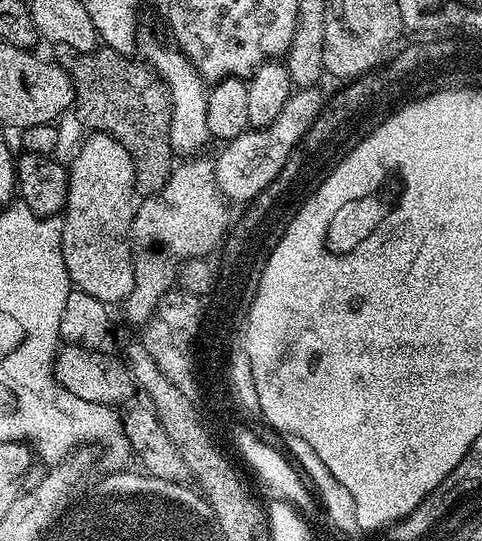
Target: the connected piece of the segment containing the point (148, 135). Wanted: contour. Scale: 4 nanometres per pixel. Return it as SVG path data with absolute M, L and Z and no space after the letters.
M100 46L95 52L87 54L64 54L64 57L59 57L58 63L76 85L74 112L80 115L81 122L88 130L105 132L107 136L113 136L118 142L122 142L122 146L126 146L136 167L136 191L141 197L147 198L161 192L172 177L174 151L170 140L171 94L169 86L161 80L155 70L147 63L139 64L132 59L136 58L131 55L123 56Z

